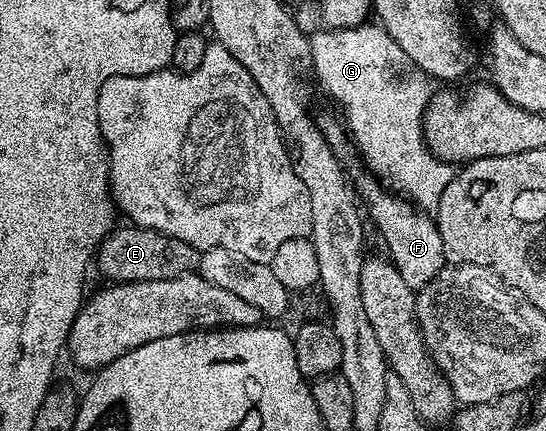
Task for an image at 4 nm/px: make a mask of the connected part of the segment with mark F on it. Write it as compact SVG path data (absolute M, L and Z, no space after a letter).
M363 173L359 183L357 179L358 198L365 204L365 211L369 219L369 214L371 214L371 219L375 222L375 227L379 230L384 245L387 246L386 254L397 269L397 273L401 273L401 281L405 281L405 285L409 285L412 291L418 293L425 285L429 285L429 281L433 281L433 277L437 277L437 273L441 273L444 269L441 233L430 214L416 209L410 202L404 201L394 194L386 195L382 189L384 190L370 174Z

